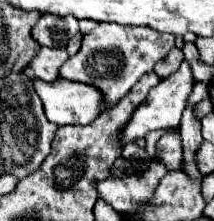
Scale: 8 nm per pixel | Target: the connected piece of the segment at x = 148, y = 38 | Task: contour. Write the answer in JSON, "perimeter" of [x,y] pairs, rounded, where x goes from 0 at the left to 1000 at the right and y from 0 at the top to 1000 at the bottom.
{"perimeter":[[[458,104],[449,131],[383,176],[374,231],[299,285],[280,339],[318,367],[374,367],[430,385],[477,430],[467,511],[523,493],[617,394],[626,376],[720,294],[785,249],[813,213],[813,167],[766,158],[748,140],[710,140],[701,122],[579,122],[542,104]]]}

